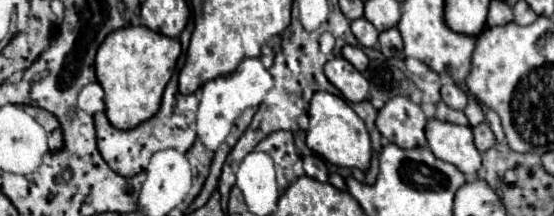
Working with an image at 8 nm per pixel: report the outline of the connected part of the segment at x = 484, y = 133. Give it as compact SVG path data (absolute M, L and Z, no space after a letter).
M480 123L478 127L472 127L472 131L474 131L474 145L476 145L476 149L480 151L480 153L484 153L484 151L488 151L496 141L494 141L494 133L492 133L492 129L488 127L488 123Z

